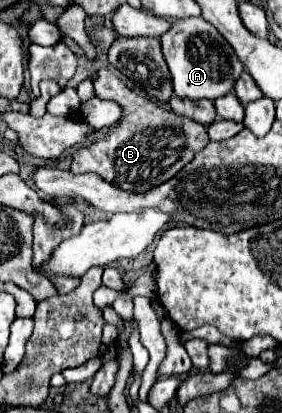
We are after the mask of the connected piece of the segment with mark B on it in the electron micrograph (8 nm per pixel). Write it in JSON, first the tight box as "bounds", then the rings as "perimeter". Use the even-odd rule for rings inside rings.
{"bounds":[73,69,209,193],"perimeter":[[[99,69],[93,85],[97,97],[113,99],[123,107],[123,119],[105,137],[99,137],[97,141],[73,151],[73,173],[93,171],[129,193],[145,193],[171,179],[195,157],[195,153],[199,153],[209,143],[209,135],[203,125],[187,117],[179,117],[159,103],[139,97],[111,71]]]}

